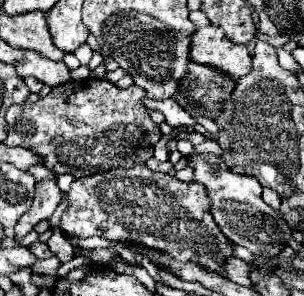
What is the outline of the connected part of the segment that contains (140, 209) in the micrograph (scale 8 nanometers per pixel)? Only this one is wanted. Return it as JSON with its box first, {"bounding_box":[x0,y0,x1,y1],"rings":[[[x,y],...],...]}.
{"bounding_box":[59,164,233,276],"rings":[[[137,164],[129,170],[117,168],[73,180],[67,200],[69,210],[59,222],[59,228],[67,234],[131,240],[167,252],[175,260],[195,262],[217,276],[227,276],[223,266],[233,256],[233,244],[213,220],[211,202],[201,182],[185,184],[171,174],[151,172],[145,164]]]}

